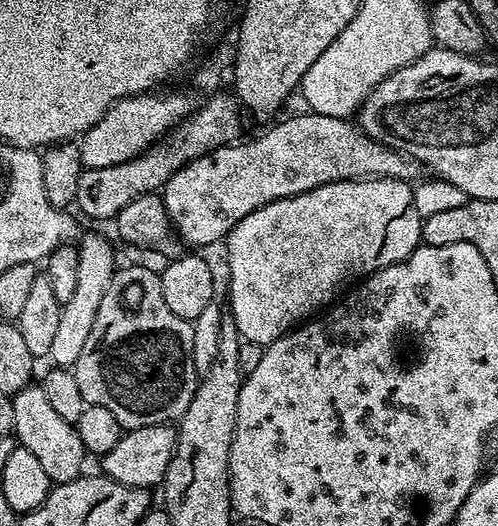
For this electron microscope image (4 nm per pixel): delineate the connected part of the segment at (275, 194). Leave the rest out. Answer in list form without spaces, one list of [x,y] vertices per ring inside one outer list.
[[[305,113],[294,114],[283,122],[275,121],[267,125],[267,130],[255,142],[239,140],[231,145],[216,148],[192,160],[187,166],[182,166],[166,181],[160,193],[170,217],[170,225],[174,227],[179,239],[185,245],[186,242],[190,245],[187,247],[198,248],[194,246],[221,243],[230,233],[230,229],[240,220],[244,220],[244,216],[256,212],[270,202],[291,198],[312,188],[320,188],[324,184],[347,182],[353,178],[399,178],[402,182],[413,183],[423,177],[424,167],[415,158],[409,158],[398,150],[372,140],[361,126],[346,118]]]

